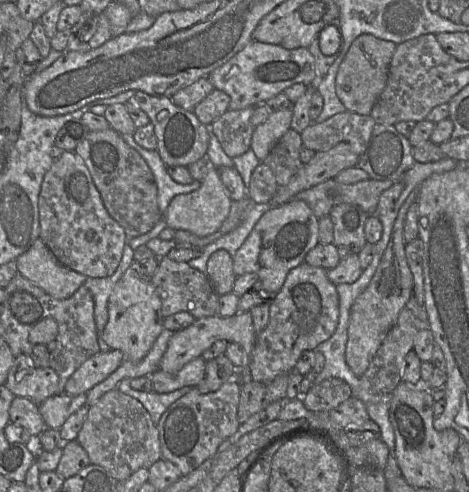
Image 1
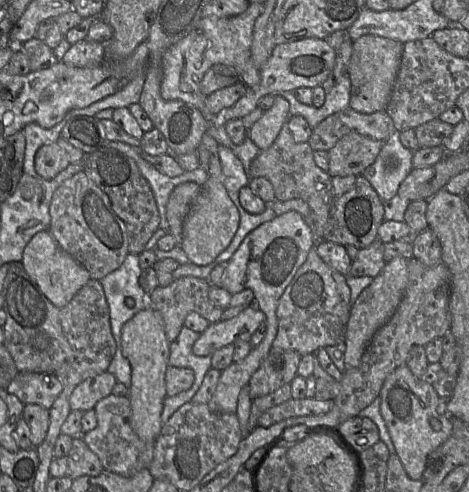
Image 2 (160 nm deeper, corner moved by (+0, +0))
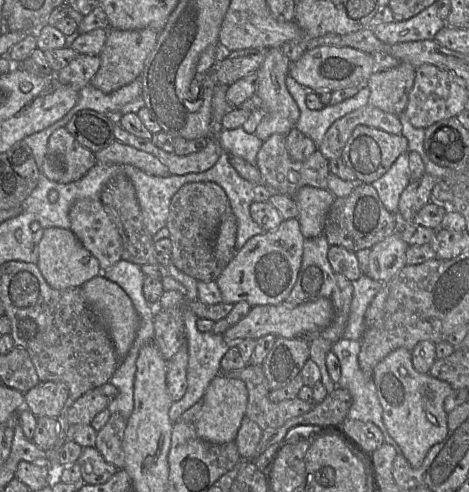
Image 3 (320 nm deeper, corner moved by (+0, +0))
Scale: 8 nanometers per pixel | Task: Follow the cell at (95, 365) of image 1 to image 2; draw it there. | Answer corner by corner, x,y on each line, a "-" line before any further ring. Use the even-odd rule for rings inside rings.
109,371
87,378
73,390
69,399
70,409
83,412
94,410
98,401
112,394
117,382
116,377

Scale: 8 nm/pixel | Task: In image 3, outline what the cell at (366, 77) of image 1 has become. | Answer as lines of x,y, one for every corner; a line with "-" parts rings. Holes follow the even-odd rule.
399,62
389,69
375,70
365,85
370,91
367,105
399,115
408,103
414,79
415,68
406,62

